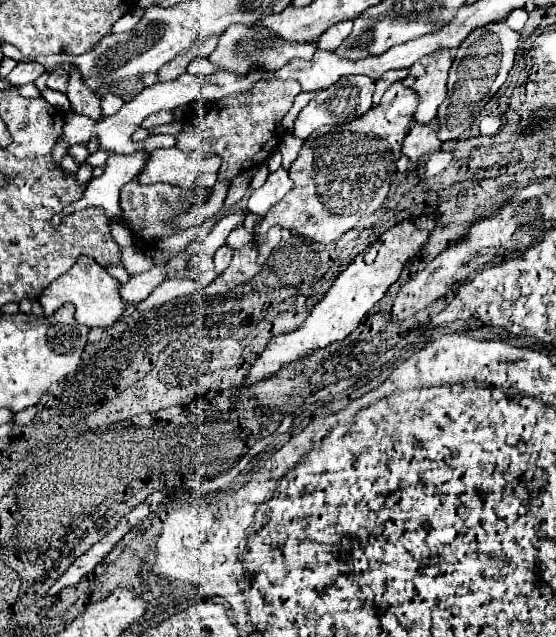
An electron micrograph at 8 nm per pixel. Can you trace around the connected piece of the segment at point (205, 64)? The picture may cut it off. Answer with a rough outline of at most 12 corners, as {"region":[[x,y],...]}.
{"region":[[197,57],[187,73],[195,76],[217,73],[207,57]]}

